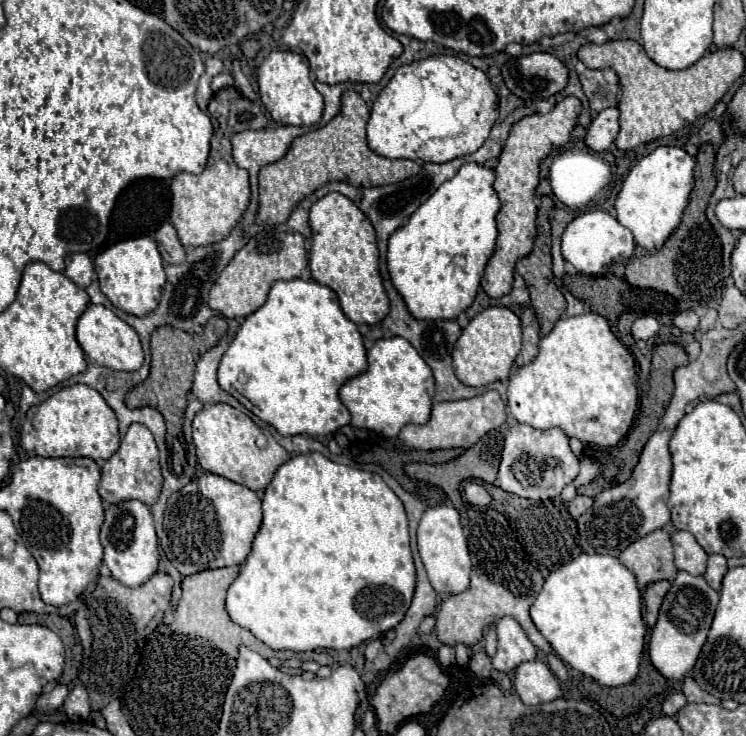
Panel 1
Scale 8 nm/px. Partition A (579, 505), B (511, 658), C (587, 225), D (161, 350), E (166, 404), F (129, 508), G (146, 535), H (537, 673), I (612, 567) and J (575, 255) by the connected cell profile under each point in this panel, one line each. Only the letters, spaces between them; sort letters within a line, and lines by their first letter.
A
B
C J
D E
F G
H
I

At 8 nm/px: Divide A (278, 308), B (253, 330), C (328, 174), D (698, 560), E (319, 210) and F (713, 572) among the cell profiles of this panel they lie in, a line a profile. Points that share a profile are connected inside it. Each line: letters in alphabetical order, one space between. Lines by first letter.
A B
C
D
E
F

